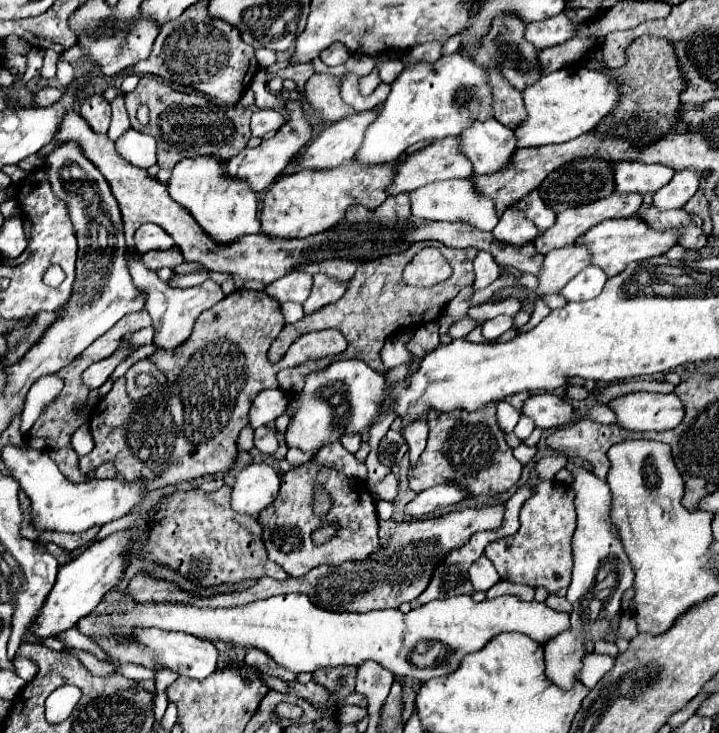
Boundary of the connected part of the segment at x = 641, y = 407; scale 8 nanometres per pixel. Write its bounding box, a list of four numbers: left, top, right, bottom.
[609,392,685,430]

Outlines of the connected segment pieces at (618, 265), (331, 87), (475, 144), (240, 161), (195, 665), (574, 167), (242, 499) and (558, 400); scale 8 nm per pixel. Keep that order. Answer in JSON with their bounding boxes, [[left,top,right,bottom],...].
[[577,218,681,276],[304,74,355,122],[459,118,517,176],[225,100,313,192],[93,628,219,680],[539,160,613,212],[231,462,281,516],[523,392,577,430]]

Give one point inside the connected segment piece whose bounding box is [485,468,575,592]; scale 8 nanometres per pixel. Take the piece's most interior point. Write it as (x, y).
(539, 554)

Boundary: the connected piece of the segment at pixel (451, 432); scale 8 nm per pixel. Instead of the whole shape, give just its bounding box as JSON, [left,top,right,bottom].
[409,404,523,496]

